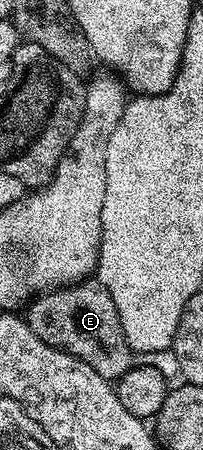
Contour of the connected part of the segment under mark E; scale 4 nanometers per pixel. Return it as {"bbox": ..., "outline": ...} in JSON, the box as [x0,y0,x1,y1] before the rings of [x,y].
{"bbox":[23,281,135,381],"outline":[[[86,281],[73,283],[69,287],[58,287],[36,296],[28,307],[29,312],[24,312],[23,318],[29,324],[31,333],[35,333],[35,337],[39,337],[39,341],[47,341],[47,345],[79,357],[79,361],[91,365],[91,369],[95,369],[95,373],[99,373],[99,377],[115,381],[119,377],[123,377],[123,373],[127,373],[127,369],[134,367],[135,352],[127,345],[127,337],[123,333],[123,325],[119,321],[119,309],[115,309],[115,301],[111,301],[111,293],[107,293],[107,289],[101,283]]]}

